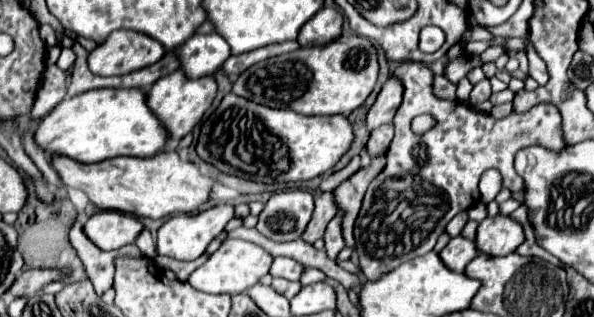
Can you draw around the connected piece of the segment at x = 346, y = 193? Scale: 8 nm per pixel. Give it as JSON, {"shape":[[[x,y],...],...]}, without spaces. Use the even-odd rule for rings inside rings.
{"shape":[[[378,158],[374,160],[368,168],[360,168],[354,176],[350,176],[346,182],[342,182],[334,192],[334,202],[336,202],[336,208],[344,212],[342,216],[342,234],[344,234],[344,240],[346,240],[346,246],[352,246],[354,248],[354,236],[352,236],[352,230],[354,230],[354,220],[360,212],[360,206],[362,206],[362,198],[364,198],[364,192],[368,188],[368,184],[376,178],[376,174],[382,172],[386,164],[386,158]]]}

